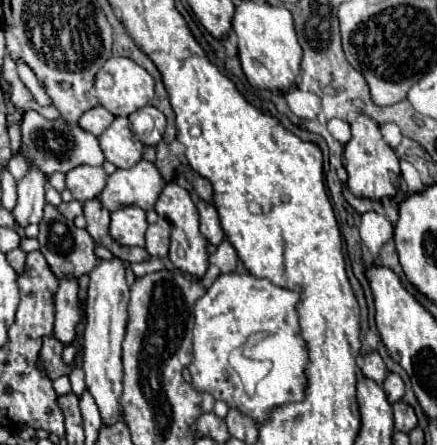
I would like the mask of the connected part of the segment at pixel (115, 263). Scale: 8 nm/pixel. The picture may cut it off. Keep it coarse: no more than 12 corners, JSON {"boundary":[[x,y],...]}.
{"boundary":[[118,257],[90,273],[82,369],[120,419],[130,289]]}

